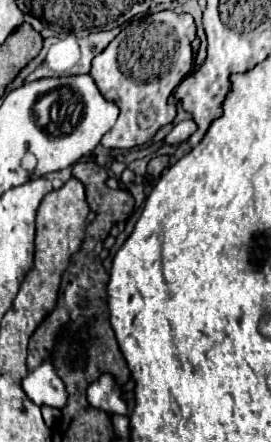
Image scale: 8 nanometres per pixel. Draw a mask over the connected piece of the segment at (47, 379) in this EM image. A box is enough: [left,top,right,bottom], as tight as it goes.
[22,360,66,408]

